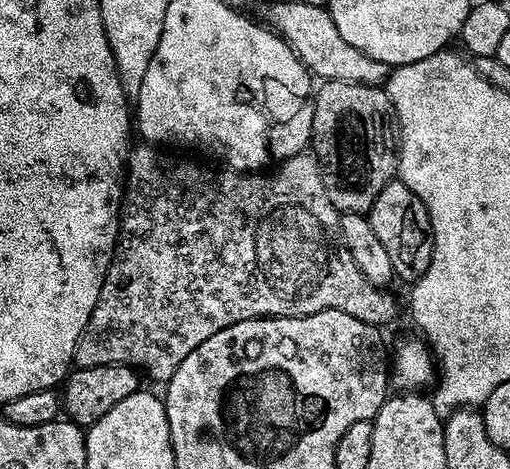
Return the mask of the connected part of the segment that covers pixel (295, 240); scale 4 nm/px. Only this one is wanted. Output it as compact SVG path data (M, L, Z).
M155 145L139 146L136 146L127 156L125 206L121 211L118 250L111 256L107 279L101 285L97 305L93 305L93 313L77 341L74 361L76 368L125 365L134 367L136 371L145 375L147 371L149 378L156 379L159 385L163 385L173 377L173 373L177 373L177 365L181 365L181 361L185 361L185 357L189 357L189 353L193 353L193 349L197 349L201 341L209 341L213 333L229 325L237 325L246 319L317 313L325 310L325 301L349 301L349 297L381 297L380 288L373 286L365 277L365 273L357 269L357 261L353 261L349 249L341 242L339 233L341 213L333 205L333 201L329 201L327 186L323 180L323 167L314 154L300 153L284 159L270 173L222 169L223 171L214 175L213 172L206 171L199 163L190 163L187 159L178 159L177 156L170 155L167 152L170 150L160 149Z

